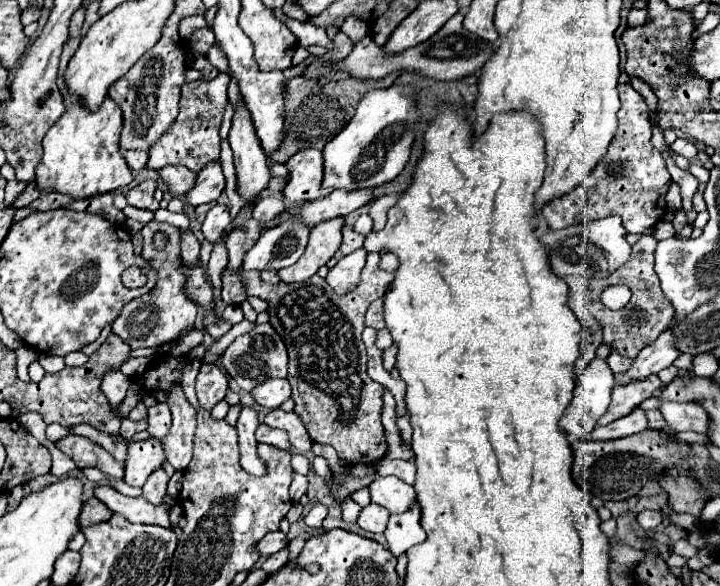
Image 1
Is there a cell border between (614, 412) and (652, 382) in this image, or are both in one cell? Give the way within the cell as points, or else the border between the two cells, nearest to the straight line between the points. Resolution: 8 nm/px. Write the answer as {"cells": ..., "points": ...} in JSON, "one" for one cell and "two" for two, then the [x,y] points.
{"cells":"one","points":[[635,395]]}

